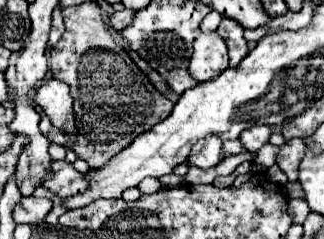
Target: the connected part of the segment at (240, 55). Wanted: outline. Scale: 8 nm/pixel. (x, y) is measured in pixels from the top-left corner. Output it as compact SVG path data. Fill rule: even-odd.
M223 18L221 24L219 24L219 34L225 38L225 44L229 48L229 60L231 60L231 68L233 66L239 66L239 62L245 58L245 54L249 52L247 48L247 42L243 38L243 26L229 20L229 18Z

